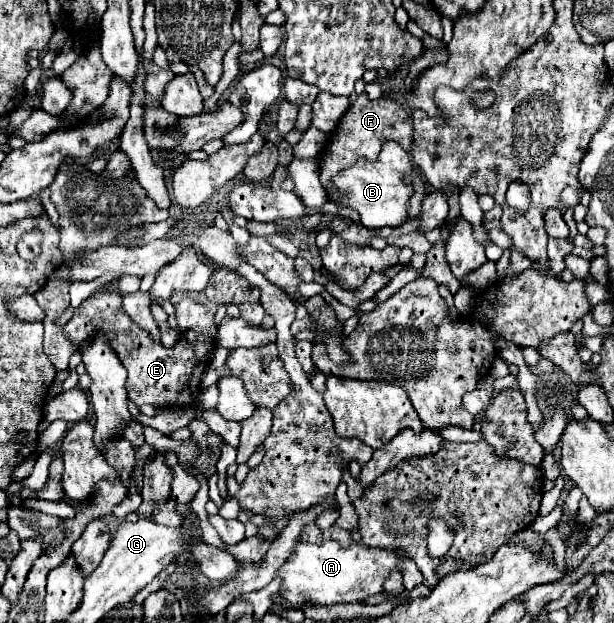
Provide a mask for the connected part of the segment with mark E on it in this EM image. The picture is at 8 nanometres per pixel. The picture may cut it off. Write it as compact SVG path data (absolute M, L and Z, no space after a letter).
M215 271L205 291L201 293L177 291L177 295L173 295L171 303L175 307L177 327L181 335L173 347L163 347L159 341L155 341L147 331L143 331L135 321L131 321L125 315L119 293L103 291L101 295L91 295L81 303L71 321L63 325L63 333L81 351L87 343L91 343L95 333L103 331L105 339L109 341L109 345L113 347L119 361L129 373L125 387L133 403L159 403L165 407L185 409L197 405L197 395L201 391L201 377L213 359L215 339L217 339L217 323L215 323L217 307L237 305L241 317L247 323L259 325L265 317L265 309L261 307L259 297L261 295L257 295L257 287L249 285L247 279L243 279L239 273Z

